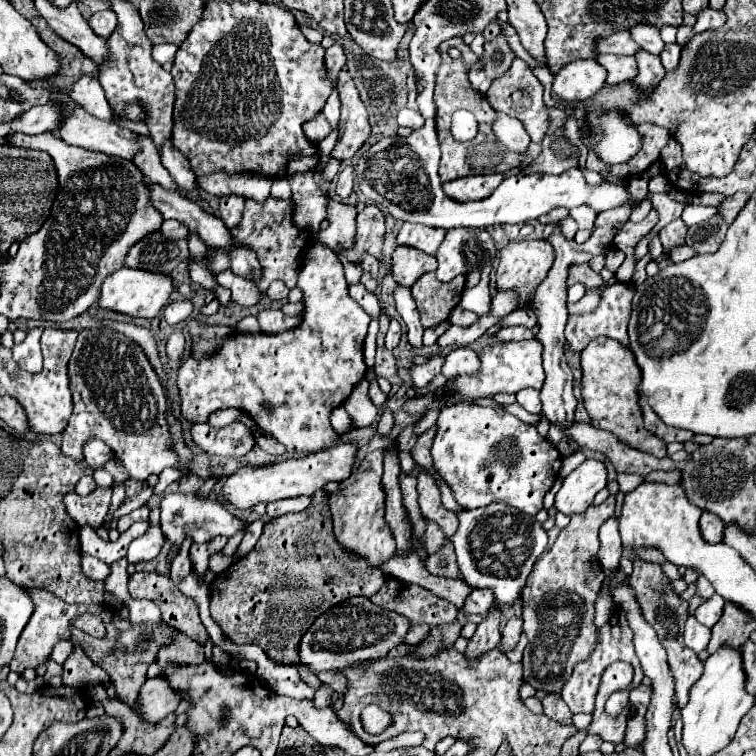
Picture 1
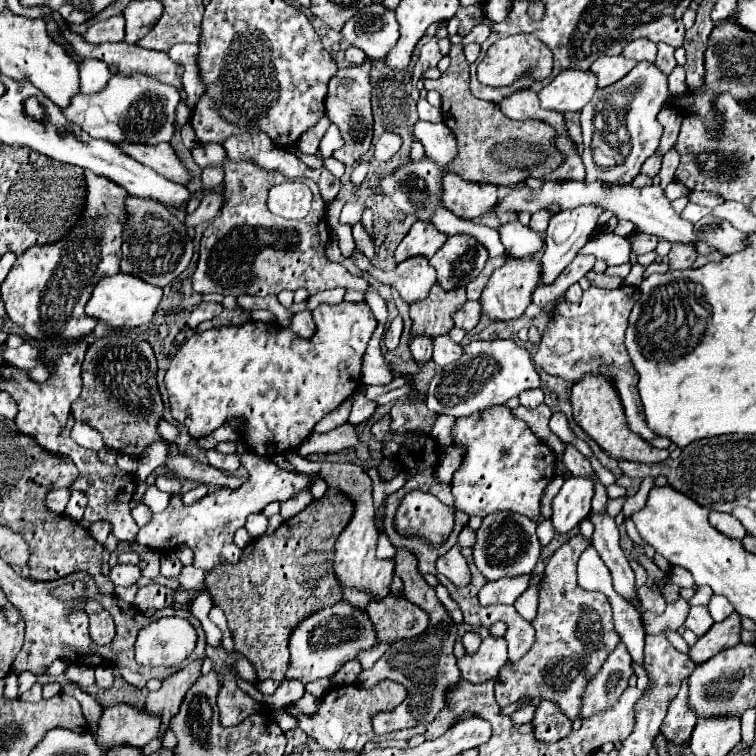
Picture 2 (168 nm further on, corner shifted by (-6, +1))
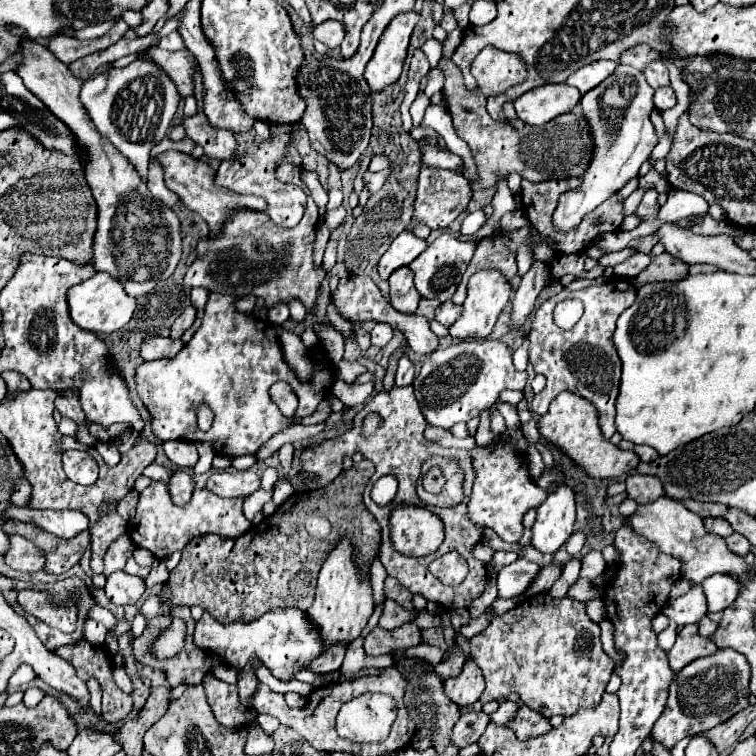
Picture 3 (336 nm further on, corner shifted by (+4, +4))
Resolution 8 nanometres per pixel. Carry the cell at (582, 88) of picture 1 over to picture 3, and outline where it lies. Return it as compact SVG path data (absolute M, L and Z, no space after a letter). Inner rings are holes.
M546 84L514 100L520 120L526 124L546 124L548 120L570 112L580 100L580 92L568 84Z

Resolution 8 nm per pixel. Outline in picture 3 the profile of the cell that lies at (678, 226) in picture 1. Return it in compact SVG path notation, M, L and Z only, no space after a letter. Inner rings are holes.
M660 254L652 260L652 264L642 270L636 280L638 284L648 284L648 282L664 282L664 280L682 280L688 274L686 262L678 262L678 258L670 254Z

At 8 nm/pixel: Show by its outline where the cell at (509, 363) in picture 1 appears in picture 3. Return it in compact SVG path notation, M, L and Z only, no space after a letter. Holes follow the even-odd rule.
M462 340L448 348L438 348L422 364L420 374L414 378L414 394L422 406L424 418L432 426L450 428L458 422L476 418L480 410L492 408L502 390L524 390L528 380L526 372L518 372L512 364L512 352L498 340Z

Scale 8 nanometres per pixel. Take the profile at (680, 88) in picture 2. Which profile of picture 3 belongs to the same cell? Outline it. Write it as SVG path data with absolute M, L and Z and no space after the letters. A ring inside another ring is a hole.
M660 86L658 90L656 90L656 94L654 94L654 104L656 104L656 108L658 110L668 110L668 108L672 108L674 104L676 104L676 94L674 94L674 90L672 90L672 86Z

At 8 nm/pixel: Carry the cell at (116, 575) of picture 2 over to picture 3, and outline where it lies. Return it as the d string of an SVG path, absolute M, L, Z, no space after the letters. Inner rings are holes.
M124 570L114 572L106 578L106 596L114 602L114 604L134 604L146 590L144 580L132 574L126 574Z

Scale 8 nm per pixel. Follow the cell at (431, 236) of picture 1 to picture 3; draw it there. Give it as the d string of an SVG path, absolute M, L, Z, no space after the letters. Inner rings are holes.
M404 230L402 234L398 234L398 238L394 238L394 242L390 244L390 248L386 250L386 254L380 258L378 264L378 272L384 280L388 280L388 276L400 268L400 266L408 266L412 260L416 260L424 250L426 250L426 240L418 238L414 232Z

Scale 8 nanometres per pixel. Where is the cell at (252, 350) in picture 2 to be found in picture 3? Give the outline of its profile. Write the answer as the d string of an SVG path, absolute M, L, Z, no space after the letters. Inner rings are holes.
M210 294L202 326L192 340L168 360L144 362L136 370L136 384L142 402L152 414L152 428L160 440L210 440L220 456L256 454L274 434L286 430L294 420L310 416L320 400L324 400L336 380L334 368L324 346L310 350L314 374L310 380L298 380L294 370L284 360L284 352L276 334L276 326L268 320L242 314L234 308L234 296ZM286 380L296 392L300 404L294 418L286 418L268 390L274 382ZM206 404L214 412L214 422L208 432L196 428L200 406Z

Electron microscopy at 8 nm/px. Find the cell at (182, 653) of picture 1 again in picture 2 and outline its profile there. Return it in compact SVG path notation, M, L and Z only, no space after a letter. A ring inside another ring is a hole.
M192 661L184 669L180 669L178 673L170 675L166 681L162 681L162 687L156 693L148 693L144 713L160 717L160 721L162 721L160 731L158 731L160 739L166 735L170 719L178 713L188 689L200 677L200 667L202 667L202 661Z

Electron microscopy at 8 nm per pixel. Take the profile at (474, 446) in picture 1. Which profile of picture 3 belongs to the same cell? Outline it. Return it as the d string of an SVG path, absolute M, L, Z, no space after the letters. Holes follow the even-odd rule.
M492 408L490 428L496 434L496 442L488 444L488 446L474 446L470 450L472 468L474 468L476 478L474 478L472 494L468 500L468 518L478 526L494 528L496 534L504 542L518 542L524 532L522 516L530 508L538 508L544 502L544 498L548 496L548 492L538 488L536 482L532 480L532 476L528 472L526 454L514 450L514 446L510 446L508 440L504 438L508 428L496 408Z

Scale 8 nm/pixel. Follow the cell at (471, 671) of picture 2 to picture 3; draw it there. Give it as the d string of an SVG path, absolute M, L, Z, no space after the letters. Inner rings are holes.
M468 656L462 672L458 676L446 678L444 690L446 690L448 698L452 702L456 702L458 706L466 706L466 704L476 702L484 690L482 670L478 670L478 664Z

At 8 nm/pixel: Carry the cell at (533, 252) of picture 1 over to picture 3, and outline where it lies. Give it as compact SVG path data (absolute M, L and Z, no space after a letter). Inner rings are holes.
M480 270L476 272L468 282L468 296L464 302L462 316L450 326L450 336L454 338L488 338L498 316L506 308L512 296L512 286L506 282L506 276L502 276L500 270Z

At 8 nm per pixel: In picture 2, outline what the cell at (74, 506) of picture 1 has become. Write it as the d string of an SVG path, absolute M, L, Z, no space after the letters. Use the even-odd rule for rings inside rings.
M52 489L52 491L48 493L48 497L46 497L46 509L52 511L52 513L62 515L68 499L70 499L68 489Z

